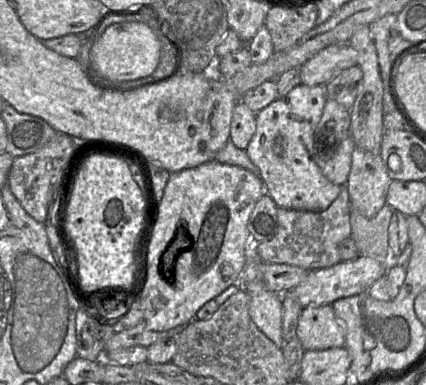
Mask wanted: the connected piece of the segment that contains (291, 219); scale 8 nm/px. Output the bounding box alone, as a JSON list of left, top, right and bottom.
[253,186,351,270]

